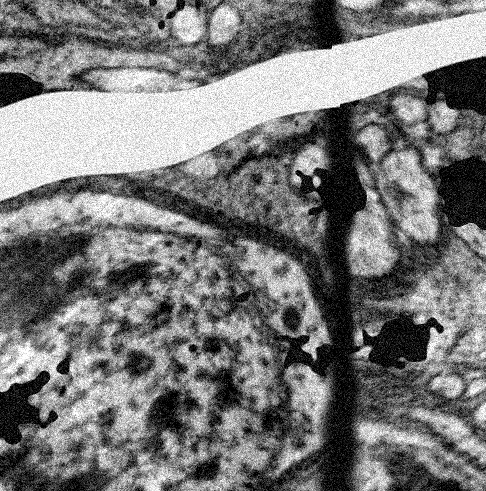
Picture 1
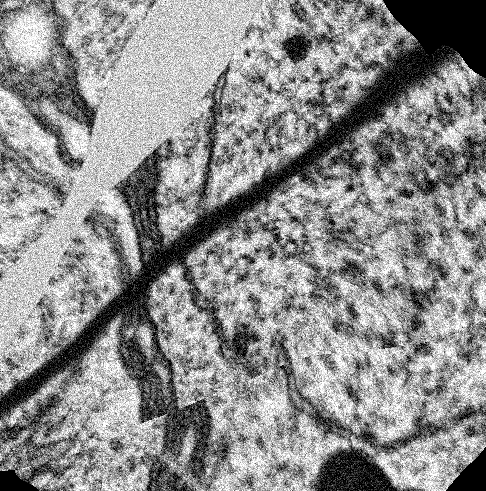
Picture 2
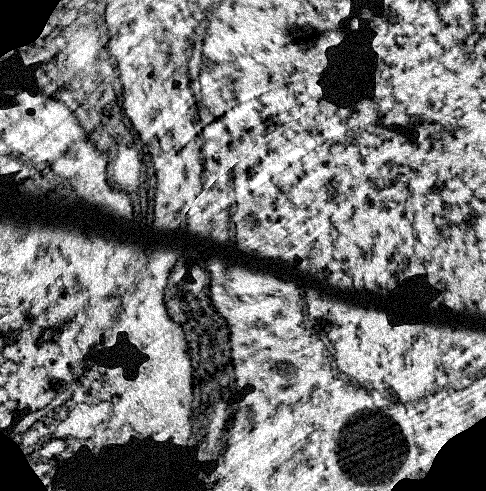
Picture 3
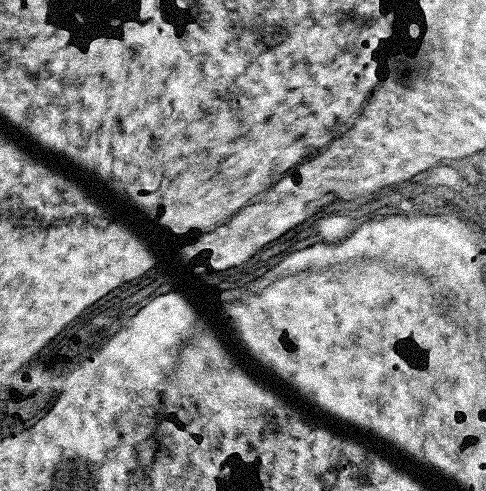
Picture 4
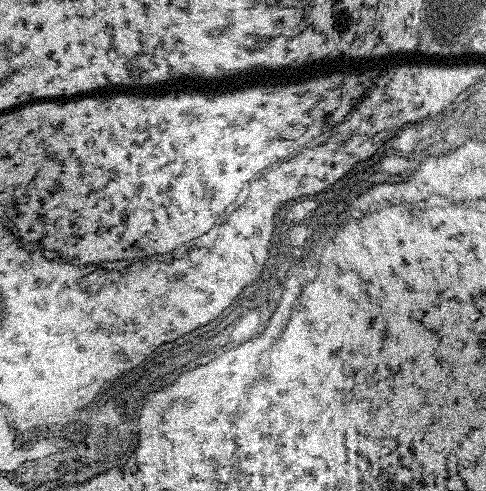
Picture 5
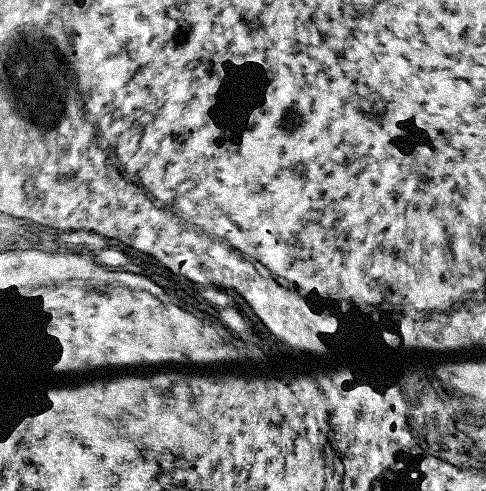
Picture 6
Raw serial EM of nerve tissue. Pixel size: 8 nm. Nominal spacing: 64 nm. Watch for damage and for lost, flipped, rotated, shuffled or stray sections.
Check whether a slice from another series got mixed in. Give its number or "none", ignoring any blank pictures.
1

